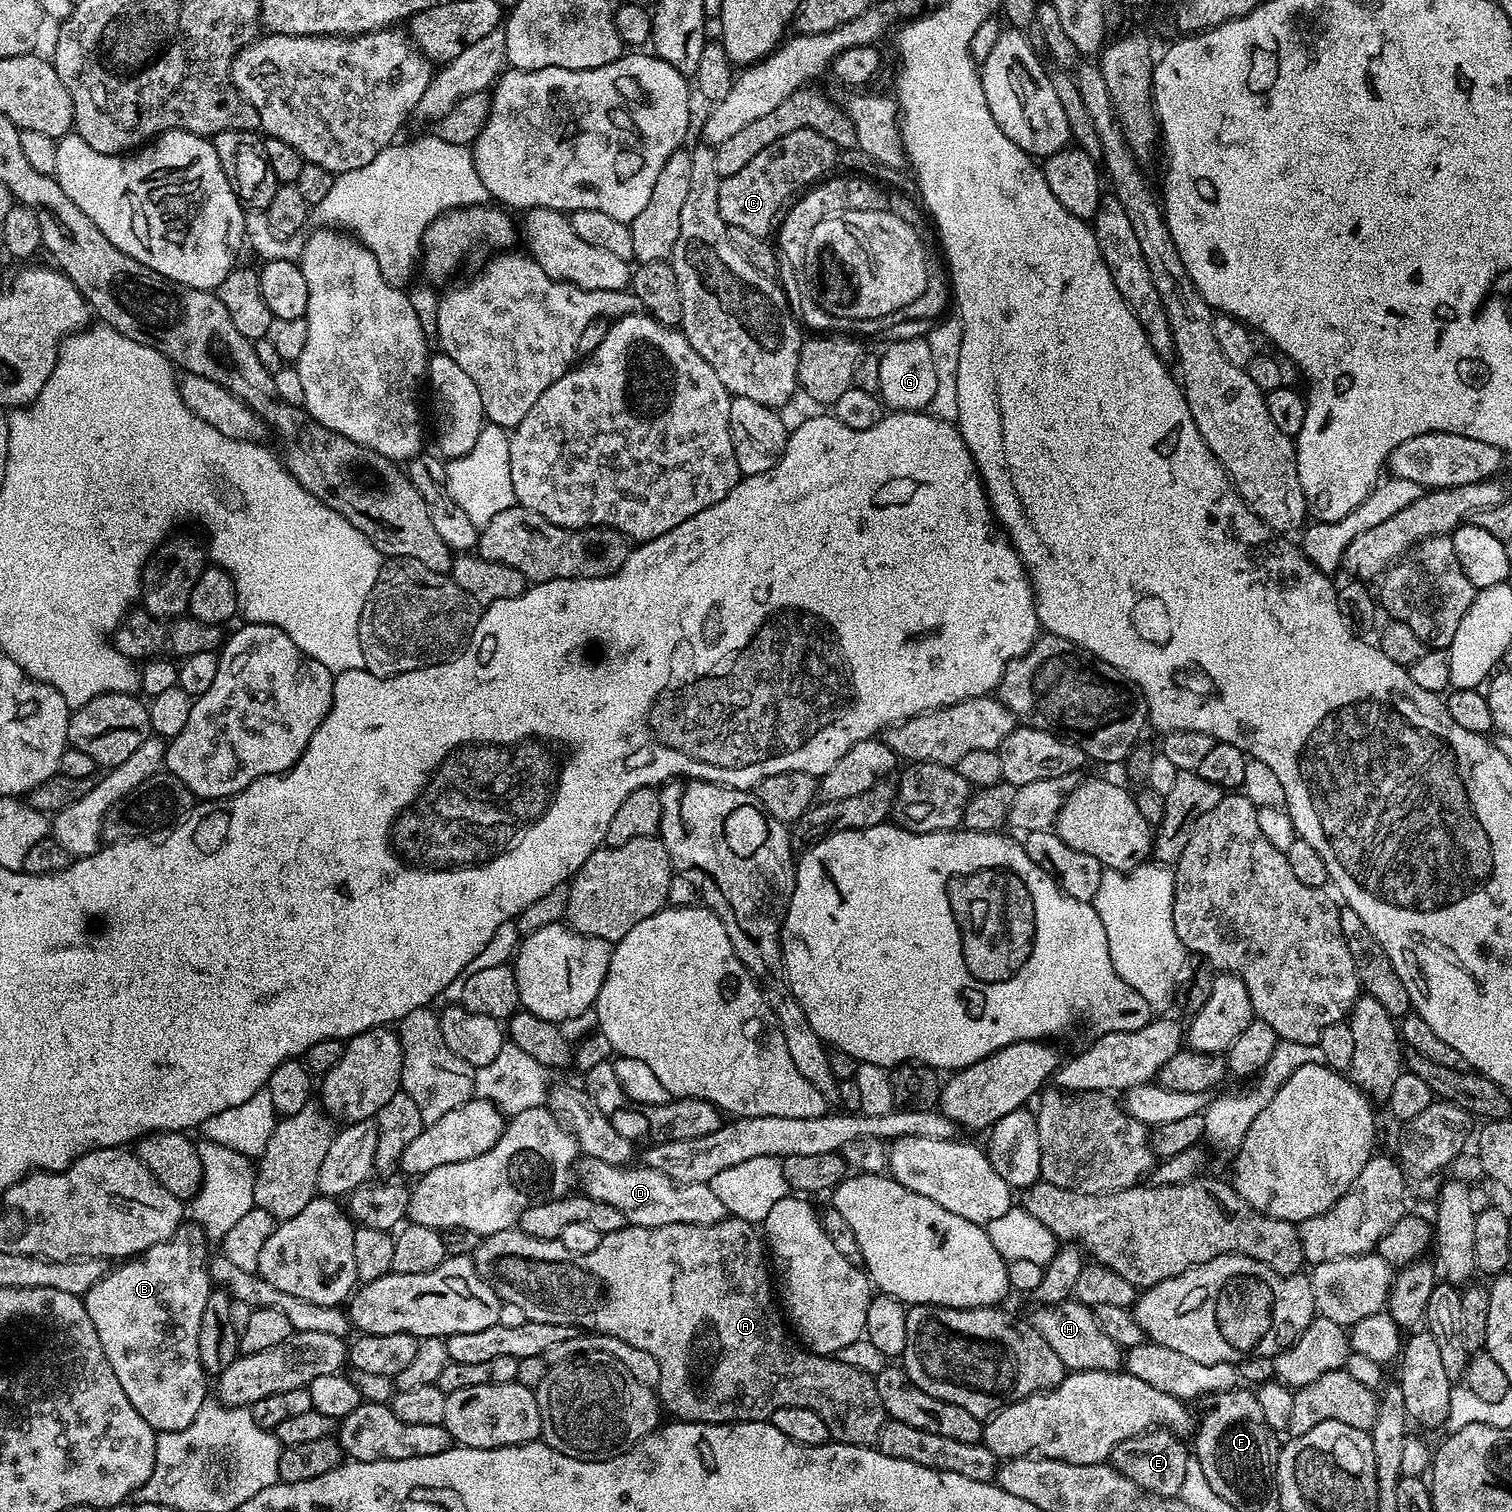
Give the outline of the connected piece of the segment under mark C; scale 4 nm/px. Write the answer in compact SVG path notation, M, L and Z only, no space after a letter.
M809 128L794 130L778 138L778 142L770 142L770 146L750 158L750 162L746 162L738 174L721 179L718 186L718 210L724 223L739 226L749 234L771 237L771 232L773 235L774 229L784 219L784 213L788 211L794 197L833 171L831 168L836 164L836 155L836 144Z

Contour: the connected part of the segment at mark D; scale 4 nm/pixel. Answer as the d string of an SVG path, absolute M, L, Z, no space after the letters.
M581 1159L578 1169L580 1168L580 1184L584 1187L581 1188L583 1195L622 1210L629 1225L657 1228L671 1224L716 1224L725 1219L726 1211L722 1201L714 1194L709 1183L683 1184L666 1178L666 1174L658 1174L658 1170L653 1168L636 1167Z

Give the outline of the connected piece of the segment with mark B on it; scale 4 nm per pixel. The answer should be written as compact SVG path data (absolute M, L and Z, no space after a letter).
M181 1223L180 1229L166 1242L158 1242L158 1246L150 1246L146 1251L139 1253L138 1258L121 1263L124 1264L121 1268L113 1267L97 1284L90 1286L90 1290L82 1297L86 1314L90 1314L90 1322L94 1322L94 1330L98 1330L98 1342L102 1342L102 1350L106 1354L106 1362L110 1362L110 1370L114 1370L122 1390L126 1390L126 1398L130 1398L130 1406L134 1406L134 1410L138 1410L138 1414L142 1414L142 1418L146 1418L148 1425L155 1428L157 1433L186 1430L210 1396L210 1380L198 1358L198 1330L202 1326L202 1314L208 1309L208 1297L214 1291L208 1265L210 1260L208 1244L210 1245L209 1237L198 1223Z

